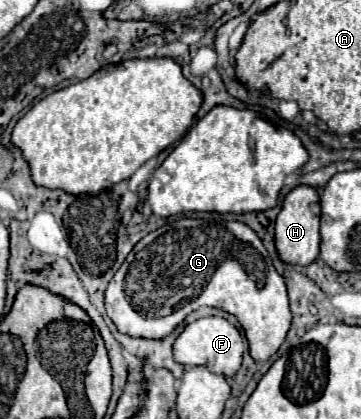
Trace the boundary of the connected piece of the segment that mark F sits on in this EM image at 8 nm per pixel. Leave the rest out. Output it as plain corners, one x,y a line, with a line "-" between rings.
209,316
209,318
199,318
191,324
185,324
181,334
173,342
173,358
181,366
205,366
213,374
221,376
233,376
239,366
241,366
241,356
247,350
247,342
243,334
229,324
225,318

